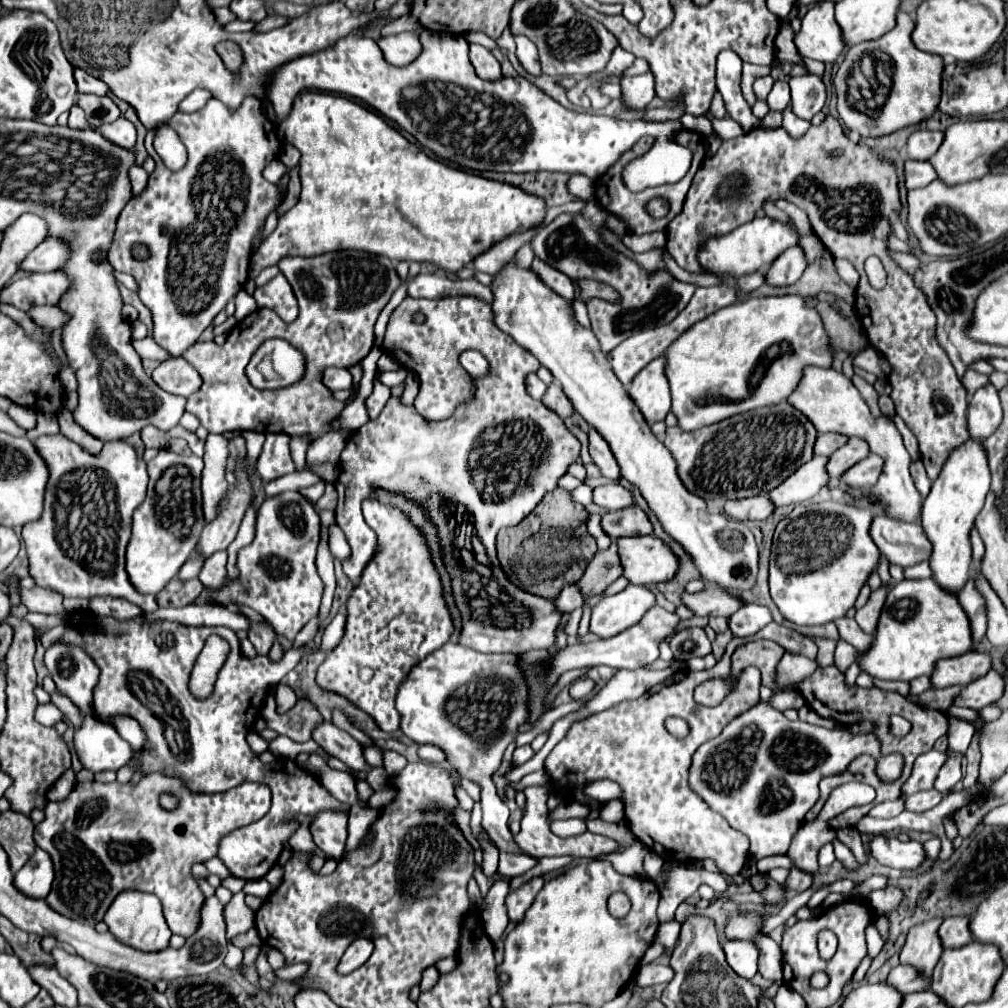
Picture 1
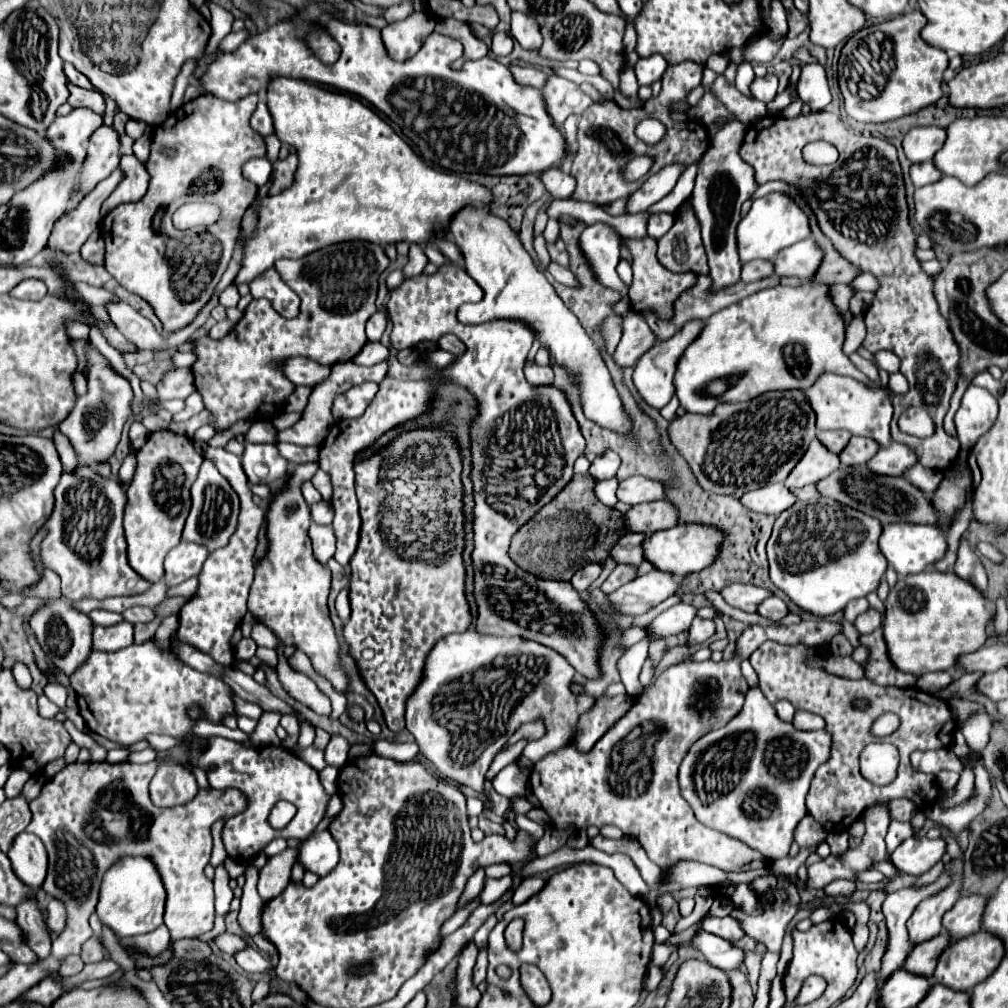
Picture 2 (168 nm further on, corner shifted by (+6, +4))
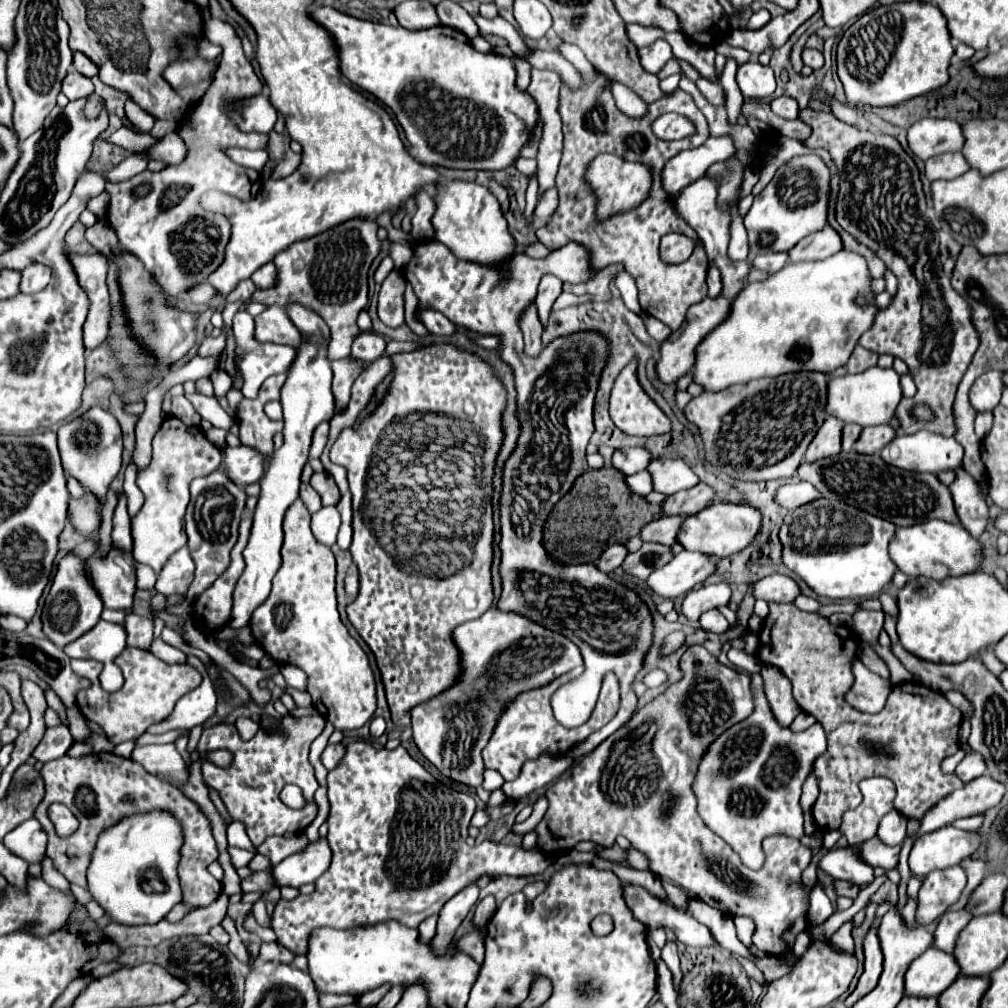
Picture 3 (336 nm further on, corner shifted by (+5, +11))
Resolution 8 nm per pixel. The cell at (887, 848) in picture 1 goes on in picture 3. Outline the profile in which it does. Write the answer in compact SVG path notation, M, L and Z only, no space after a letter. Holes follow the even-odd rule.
M941 828L929 836L921 836L913 844L909 854L911 872L917 876L927 876L933 870L943 870L949 866L961 864L965 858L971 858L983 840L977 832L967 832L959 828Z

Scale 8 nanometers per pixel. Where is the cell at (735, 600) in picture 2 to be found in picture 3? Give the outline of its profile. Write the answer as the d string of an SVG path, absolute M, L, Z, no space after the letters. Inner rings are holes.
M773 574L773 576L767 576L765 580L759 580L755 586L753 586L753 594L755 598L761 598L761 600L771 600L771 602L793 602L801 590L797 586L797 582L789 576L783 576L783 574Z

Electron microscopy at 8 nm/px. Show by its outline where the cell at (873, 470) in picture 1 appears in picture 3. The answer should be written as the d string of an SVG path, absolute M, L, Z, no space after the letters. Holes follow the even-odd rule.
M919 430L917 434L899 434L893 442L889 442L883 452L881 452L883 460L887 464L893 464L897 468L905 468L911 472L931 472L931 474L939 474L939 472L947 472L947 470L957 470L961 466L963 460L963 446L955 440L955 438L947 438L929 430Z

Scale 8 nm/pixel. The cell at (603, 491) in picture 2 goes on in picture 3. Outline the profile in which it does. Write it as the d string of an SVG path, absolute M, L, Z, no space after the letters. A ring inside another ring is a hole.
M639 472L633 476L627 476L627 484L633 492L637 492L641 496L647 496L649 492L653 492L653 478L649 472Z

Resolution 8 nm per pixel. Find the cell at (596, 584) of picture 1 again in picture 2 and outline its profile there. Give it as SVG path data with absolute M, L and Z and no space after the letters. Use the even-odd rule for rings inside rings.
M626 533L620 537L620 541L612 547L610 557L620 565L640 565L644 561L640 553L640 543L644 541L642 533Z

